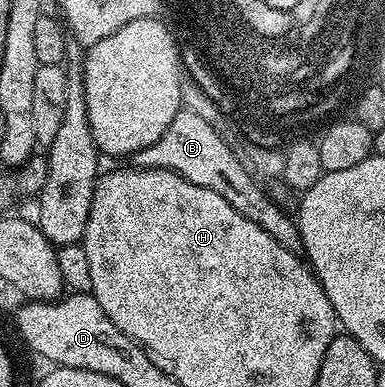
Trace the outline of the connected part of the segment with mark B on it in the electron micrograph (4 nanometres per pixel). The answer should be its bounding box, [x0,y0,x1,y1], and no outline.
[134,109,303,253]

